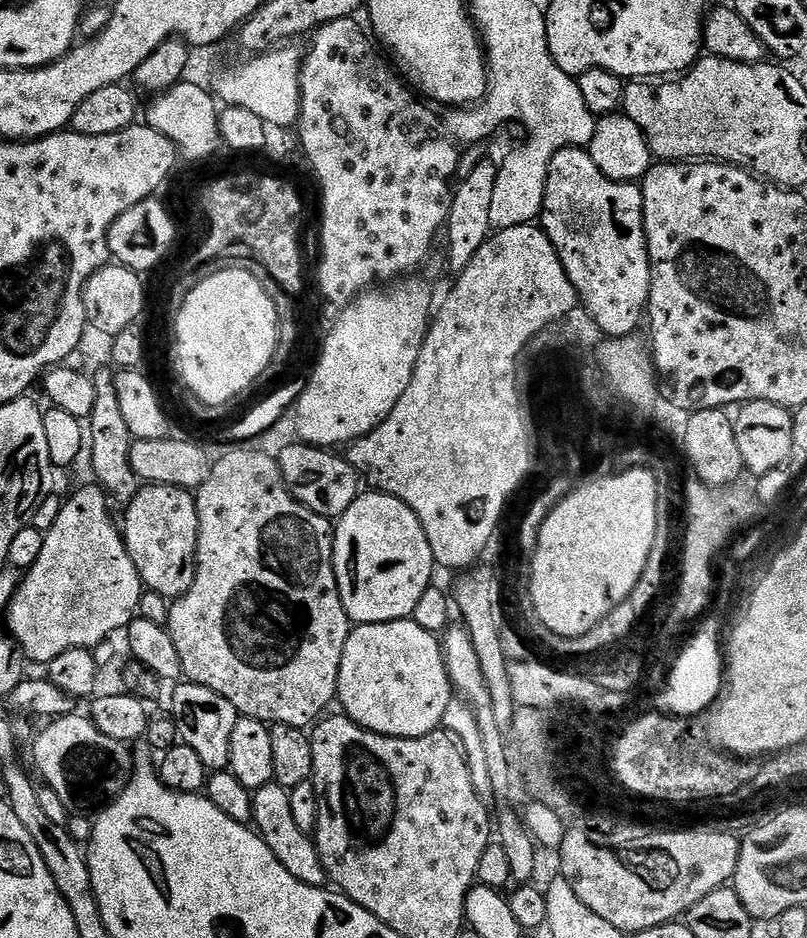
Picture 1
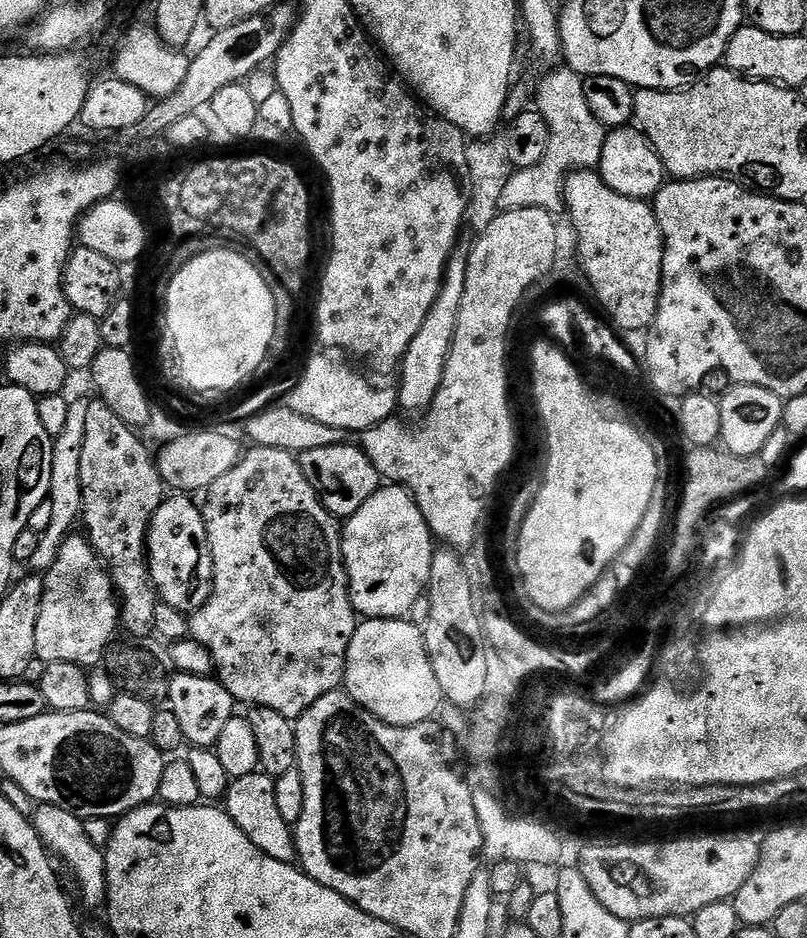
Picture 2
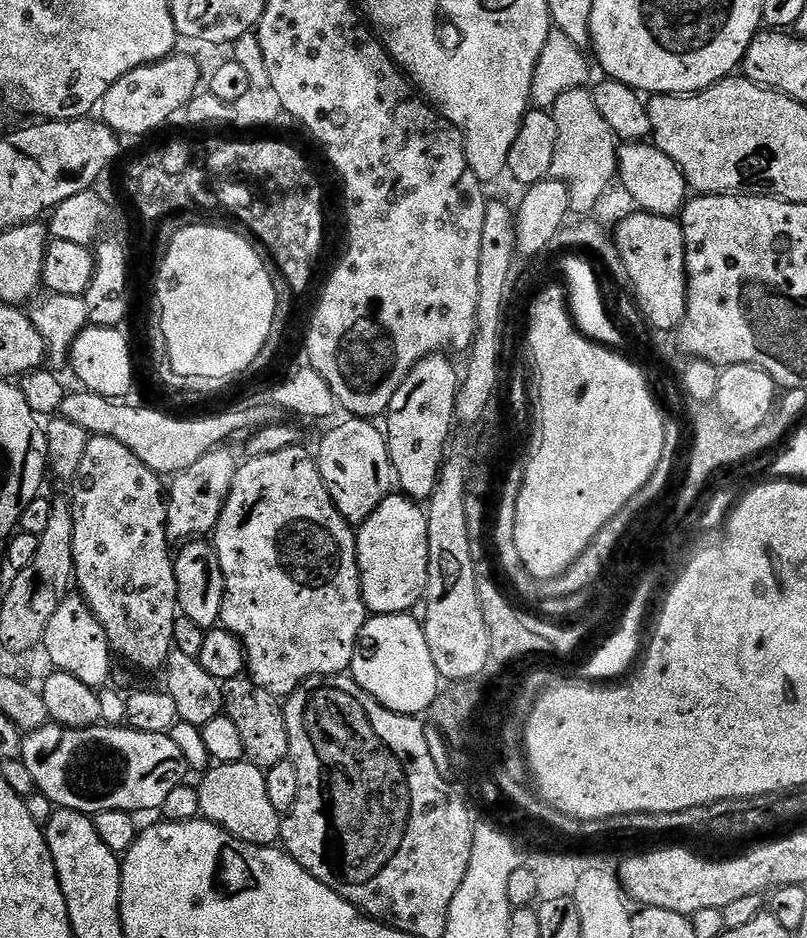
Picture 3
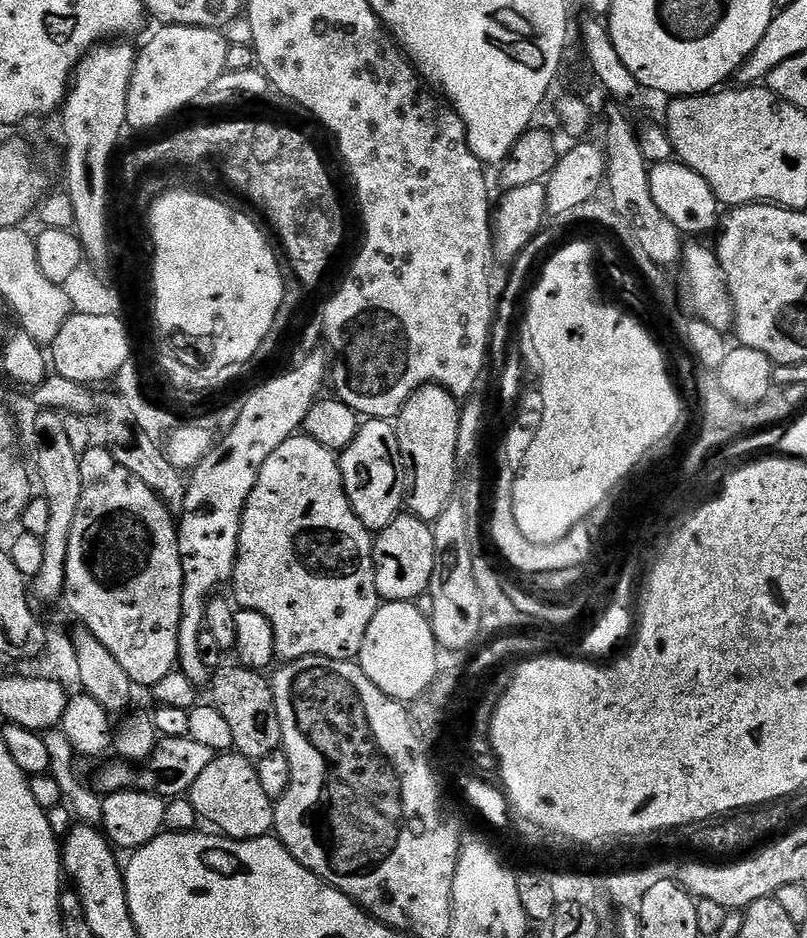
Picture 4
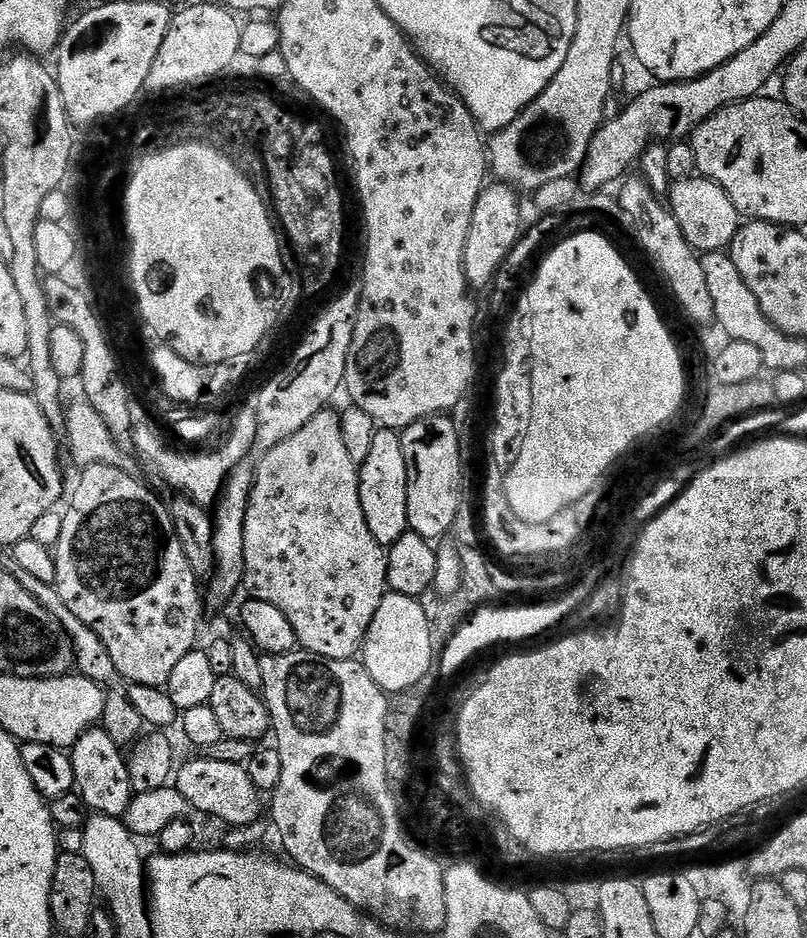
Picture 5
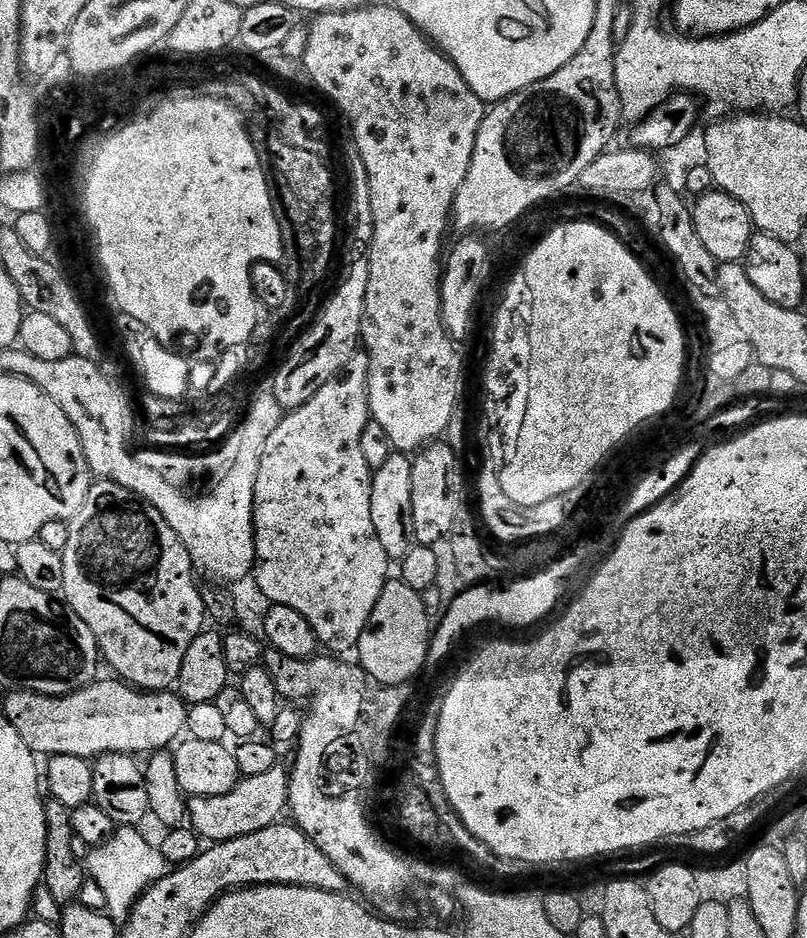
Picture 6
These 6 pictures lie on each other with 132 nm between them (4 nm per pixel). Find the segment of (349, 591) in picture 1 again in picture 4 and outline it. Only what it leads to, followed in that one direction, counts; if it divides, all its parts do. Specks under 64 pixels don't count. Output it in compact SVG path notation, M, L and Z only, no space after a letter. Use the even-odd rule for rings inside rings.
M411 514L397 516L394 522L390 522L390 526L386 526L381 532L375 533L372 557L376 567L376 585L385 601L419 601L419 596L423 597L427 593L434 574L434 534L432 533L432 524Z

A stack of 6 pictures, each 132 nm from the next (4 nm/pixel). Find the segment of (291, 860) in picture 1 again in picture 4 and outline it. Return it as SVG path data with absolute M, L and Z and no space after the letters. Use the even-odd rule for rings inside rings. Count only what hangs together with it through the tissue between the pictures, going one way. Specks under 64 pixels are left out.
M235 750L218 754L214 762L206 766L198 782L194 782L186 798L194 806L201 821L209 820L217 833L229 836L232 840L253 840L269 835L276 822L275 803L266 798L266 790L258 779L255 763Z

